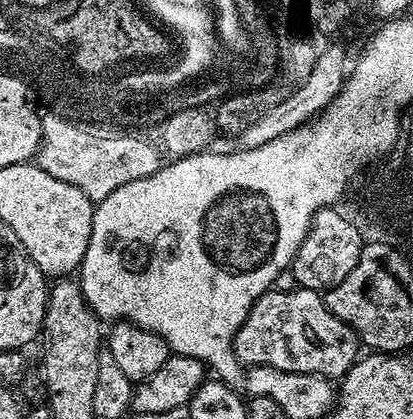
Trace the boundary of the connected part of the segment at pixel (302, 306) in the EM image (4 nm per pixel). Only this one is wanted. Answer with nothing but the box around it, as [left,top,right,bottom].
[233,287,359,380]

